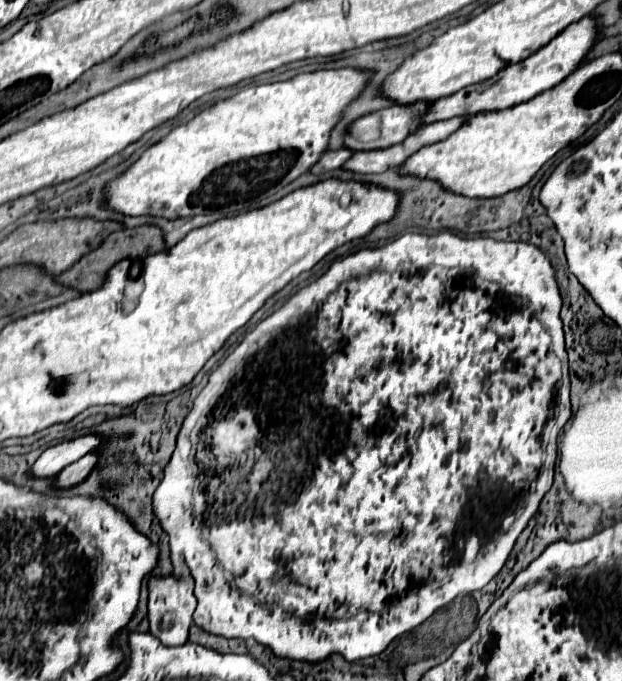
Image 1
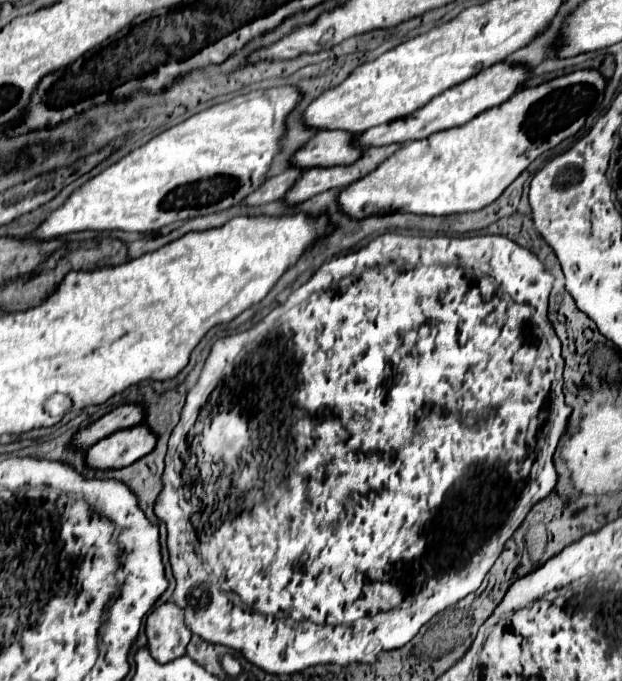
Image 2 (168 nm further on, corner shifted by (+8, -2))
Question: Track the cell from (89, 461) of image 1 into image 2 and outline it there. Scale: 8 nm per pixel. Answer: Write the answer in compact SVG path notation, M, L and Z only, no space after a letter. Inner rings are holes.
M137 424L133 428L113 432L111 436L89 448L85 464L91 470L125 468L147 452L151 452L155 448L155 442L155 434L145 424Z

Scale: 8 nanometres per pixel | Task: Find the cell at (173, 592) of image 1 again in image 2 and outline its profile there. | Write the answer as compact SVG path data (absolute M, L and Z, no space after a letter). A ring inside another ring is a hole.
M165 602L147 616L145 636L151 656L165 664L185 654L191 632L183 622L181 608L175 602Z

